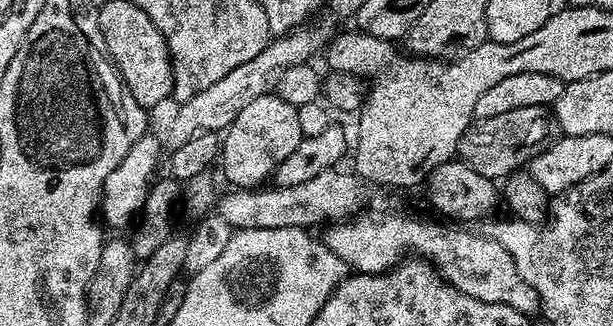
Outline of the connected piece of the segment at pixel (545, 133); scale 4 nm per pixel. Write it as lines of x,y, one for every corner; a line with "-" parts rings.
523,106
520,110
510,110
508,114
498,114
495,118
470,124
457,144
459,159
471,166
471,170
497,182
510,172
524,169
530,160
549,147
558,132
556,119
551,115
549,108

